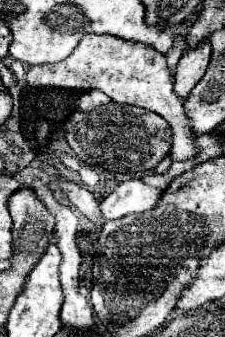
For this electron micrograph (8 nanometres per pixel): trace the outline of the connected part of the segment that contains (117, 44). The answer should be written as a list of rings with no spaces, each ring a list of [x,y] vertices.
[[[85,35],[75,51],[59,61],[45,65],[31,65],[27,71],[27,83],[33,87],[61,87],[61,89],[79,89],[103,91],[111,101],[123,105],[137,105],[161,115],[171,131],[171,159],[191,159],[197,151],[193,147],[195,139],[189,135],[189,123],[185,123],[185,113],[181,109],[181,99],[173,91],[173,79],[167,71],[165,55],[145,47],[141,43],[129,43],[117,37],[101,37],[101,35]]]

